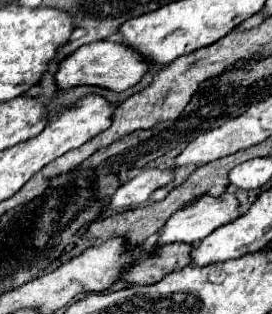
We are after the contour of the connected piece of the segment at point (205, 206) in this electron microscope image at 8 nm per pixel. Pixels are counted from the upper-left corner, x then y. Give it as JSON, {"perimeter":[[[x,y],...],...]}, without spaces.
{"perimeter":[[[224,193],[220,197],[204,195],[196,203],[190,203],[188,207],[176,211],[160,231],[158,241],[162,245],[196,243],[208,237],[218,227],[232,223],[236,217],[240,217],[238,207],[240,203],[232,193]]]}

